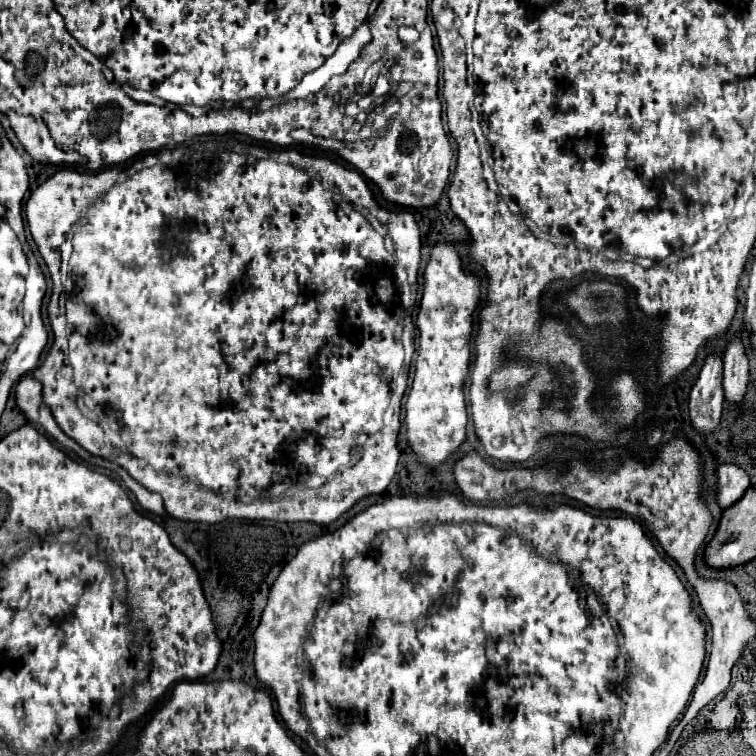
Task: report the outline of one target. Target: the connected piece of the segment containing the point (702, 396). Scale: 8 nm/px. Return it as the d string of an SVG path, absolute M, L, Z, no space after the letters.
M718 352L708 354L706 364L700 372L700 378L690 392L690 404L688 404L690 420L692 420L694 428L704 434L716 430L716 426L720 422L722 402L724 402L722 376L724 376L722 354L718 354Z

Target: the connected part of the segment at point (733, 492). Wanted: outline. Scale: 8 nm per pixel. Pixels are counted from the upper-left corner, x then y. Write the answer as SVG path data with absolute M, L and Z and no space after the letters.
M720 464L718 466L718 484L720 484L718 502L722 508L728 508L742 498L742 494L750 486L750 478L742 466Z

